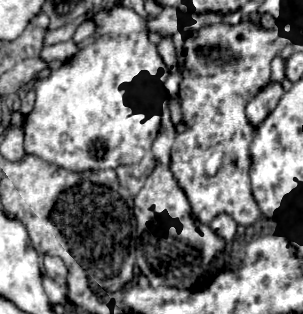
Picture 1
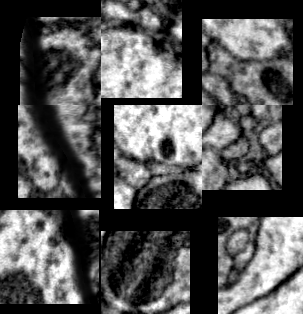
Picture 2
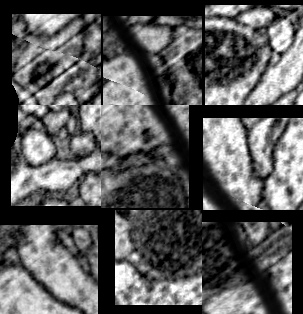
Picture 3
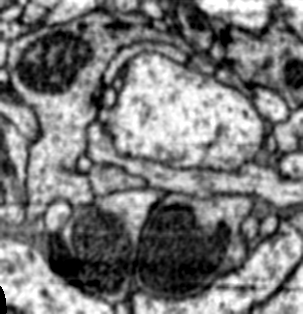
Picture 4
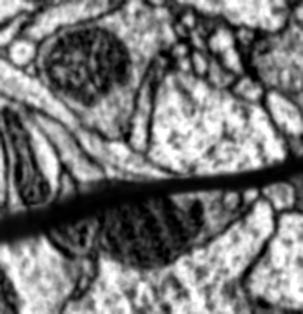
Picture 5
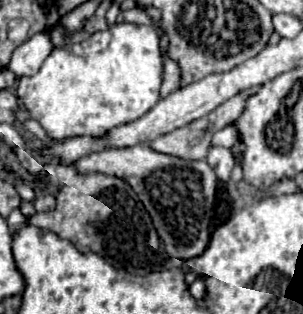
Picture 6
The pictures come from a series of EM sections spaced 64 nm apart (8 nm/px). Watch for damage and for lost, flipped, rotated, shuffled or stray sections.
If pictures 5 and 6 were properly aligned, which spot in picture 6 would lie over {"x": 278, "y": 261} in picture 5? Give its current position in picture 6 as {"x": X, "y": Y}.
{"x": 0, "y": 264}

